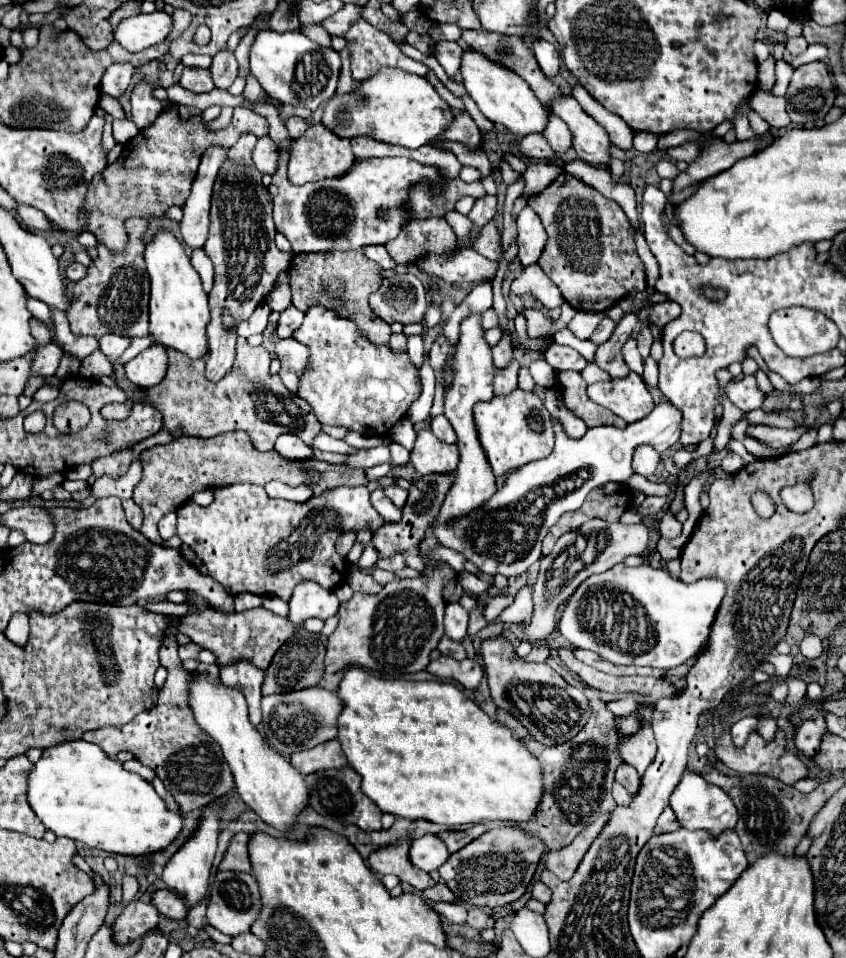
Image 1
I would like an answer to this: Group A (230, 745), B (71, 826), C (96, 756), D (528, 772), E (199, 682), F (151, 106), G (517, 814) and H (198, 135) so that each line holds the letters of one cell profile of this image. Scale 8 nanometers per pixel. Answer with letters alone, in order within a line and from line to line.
A E
B C
D G
F
H

